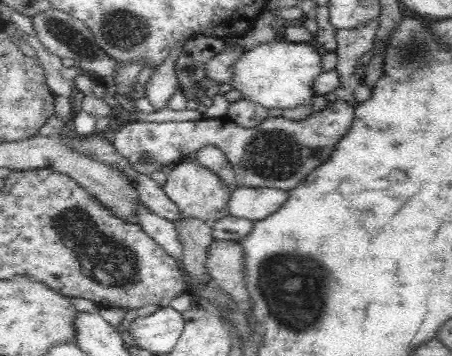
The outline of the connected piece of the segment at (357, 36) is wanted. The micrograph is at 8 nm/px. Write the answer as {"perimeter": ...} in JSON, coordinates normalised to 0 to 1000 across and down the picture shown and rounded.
{"perimeter":[[[823,51],[810,67],[792,67],[783,79],[743,79],[748,180],[737,194],[748,205],[748,242],[743,242],[741,264],[748,278],[763,281],[779,295],[788,295],[783,275],[783,253],[794,236],[788,216],[788,185],[799,180],[796,163],[812,146],[827,140],[830,107],[834,101],[834,79],[838,76],[838,53]]]}

